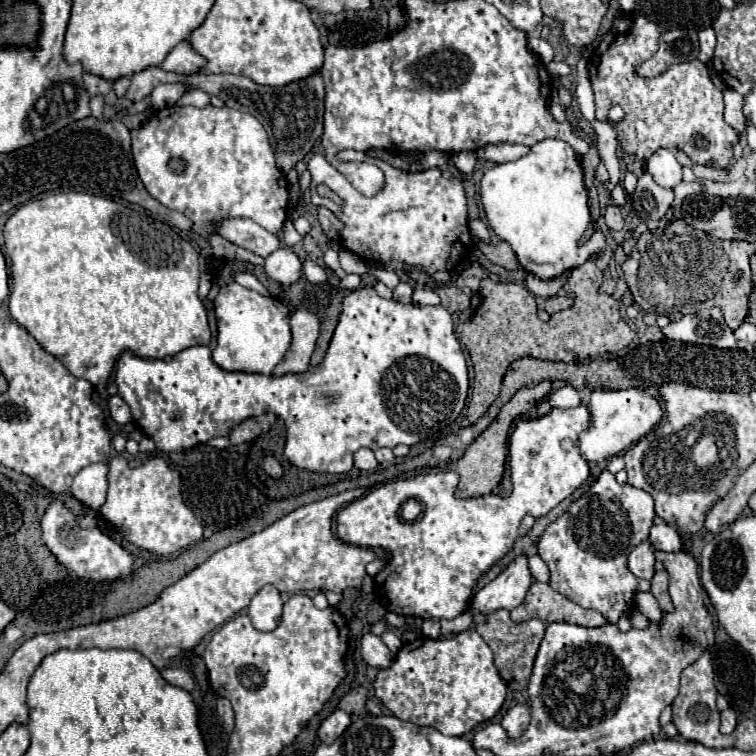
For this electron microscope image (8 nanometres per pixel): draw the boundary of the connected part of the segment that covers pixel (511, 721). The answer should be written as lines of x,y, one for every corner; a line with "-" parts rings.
515,705
513,709
507,711
501,725
509,737
519,737
525,731
525,727
529,725
529,719
531,719
529,705

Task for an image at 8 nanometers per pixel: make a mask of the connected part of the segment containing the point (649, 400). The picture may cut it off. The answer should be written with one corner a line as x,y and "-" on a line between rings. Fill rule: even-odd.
643,389
593,391
589,399
589,407
593,415
593,427
585,431
585,435
581,435
579,447
585,459
589,459
591,463
601,463
627,451
641,437
645,437
665,415
659,399
645,393

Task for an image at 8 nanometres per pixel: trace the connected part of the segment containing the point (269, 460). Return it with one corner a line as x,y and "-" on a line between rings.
265,457
261,465
263,465
263,469
265,469
271,477
275,477
275,479
283,475
283,467
281,467
281,463
279,463
275,457

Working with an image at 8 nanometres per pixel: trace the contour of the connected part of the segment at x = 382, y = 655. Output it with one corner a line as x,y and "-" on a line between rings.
365,633
361,639
361,657
367,665
385,669
389,663
393,663
395,655
389,651
389,647
373,633

